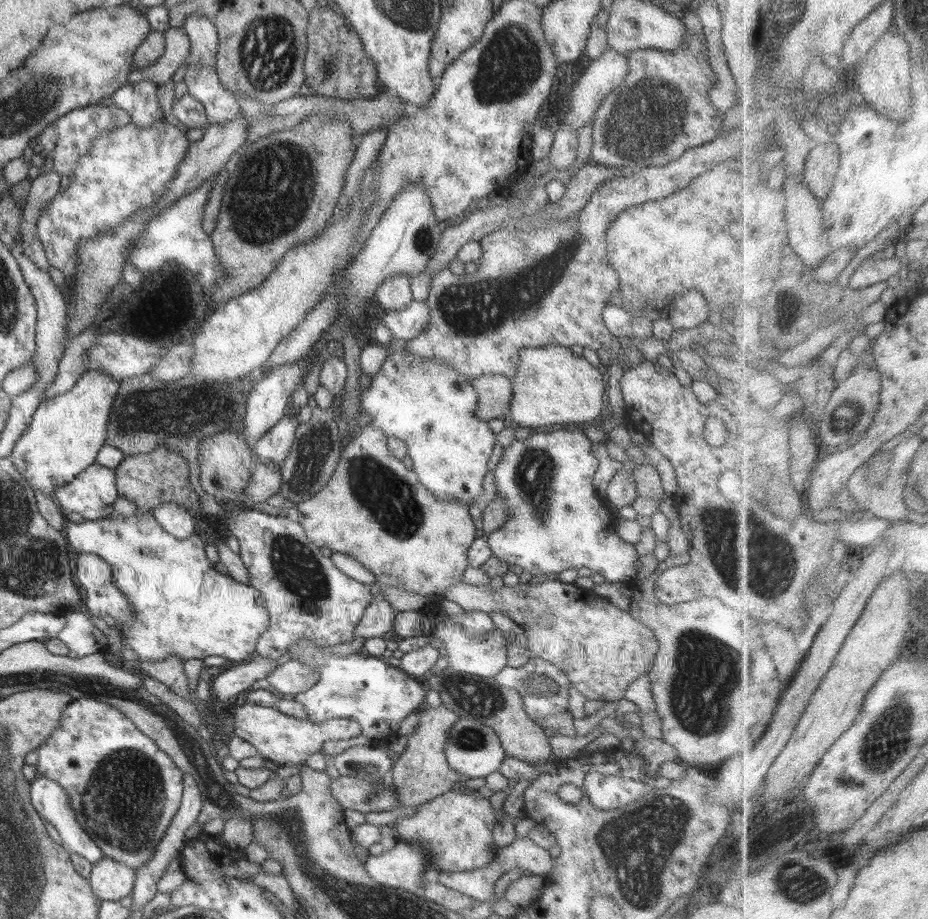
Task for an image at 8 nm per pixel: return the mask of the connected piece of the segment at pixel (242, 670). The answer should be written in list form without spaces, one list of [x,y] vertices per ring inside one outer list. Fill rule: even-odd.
[[[254,654],[248,662],[232,666],[212,677],[212,688],[218,702],[233,700],[237,694],[248,690],[253,684],[263,682],[276,666],[279,665],[275,659]]]

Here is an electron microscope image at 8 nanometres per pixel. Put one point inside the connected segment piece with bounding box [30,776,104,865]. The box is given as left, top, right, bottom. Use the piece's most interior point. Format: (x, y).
(48, 798)

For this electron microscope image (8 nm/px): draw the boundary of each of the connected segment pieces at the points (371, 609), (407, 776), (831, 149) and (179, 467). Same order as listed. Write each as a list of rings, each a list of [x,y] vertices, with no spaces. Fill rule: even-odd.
[[[382,596],[373,598],[372,602],[364,609],[364,616],[360,619],[360,623],[353,630],[353,638],[377,638],[382,637],[394,628],[394,617],[396,610],[388,604],[388,600],[384,600]]]
[[[426,704],[418,709],[417,714],[420,716],[420,721],[416,731],[407,736],[408,745],[392,768],[393,782],[390,785],[396,789],[396,799],[400,801],[402,807],[418,807],[422,803],[427,803],[450,791],[452,786],[462,779],[462,776],[448,765],[446,753],[444,753],[448,732],[452,724],[460,719],[459,716],[444,704],[436,708]]]
[[[837,140],[816,144],[812,149],[804,180],[820,201],[826,202],[835,190],[842,163],[843,153]]]
[[[158,445],[152,452],[125,456],[115,468],[115,484],[119,497],[132,501],[140,511],[151,511],[160,504],[176,502],[196,510],[201,506],[200,496],[190,480],[189,462],[174,449]]]

